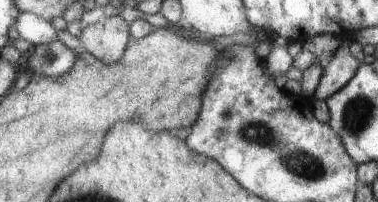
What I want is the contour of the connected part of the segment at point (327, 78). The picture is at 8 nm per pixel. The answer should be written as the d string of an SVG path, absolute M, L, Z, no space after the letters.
M341 47L329 64L323 67L320 83L314 92L315 98L327 100L344 89L357 72L359 64L361 61L351 55L349 48Z

